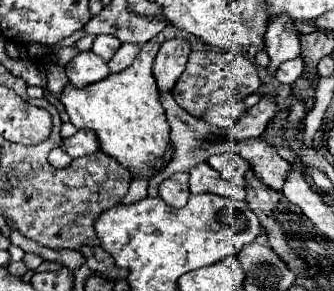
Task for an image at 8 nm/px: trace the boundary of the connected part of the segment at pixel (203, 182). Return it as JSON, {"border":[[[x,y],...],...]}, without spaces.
{"border":[[[200,163],[194,169],[190,169],[190,191],[192,193],[214,193],[222,195],[234,201],[240,201],[246,197],[244,187],[236,187],[234,183],[228,183],[216,173],[208,163]]]}

